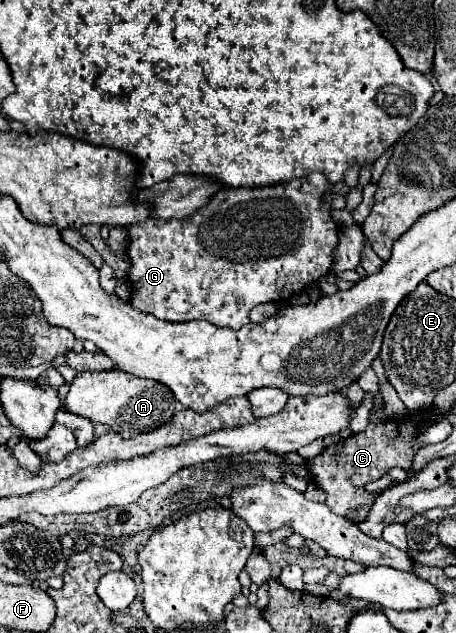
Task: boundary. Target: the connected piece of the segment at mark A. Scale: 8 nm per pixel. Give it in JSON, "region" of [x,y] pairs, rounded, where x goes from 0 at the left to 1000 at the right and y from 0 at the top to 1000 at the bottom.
{"region":[[[254,581],[219,588],[175,588],[154,610],[140,645],[202,667],[224,667],[272,692],[289,692],[373,667],[386,651],[386,629],[360,607],[342,600],[316,600]]]}

